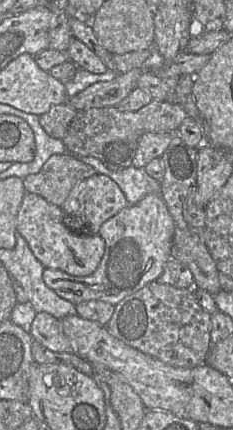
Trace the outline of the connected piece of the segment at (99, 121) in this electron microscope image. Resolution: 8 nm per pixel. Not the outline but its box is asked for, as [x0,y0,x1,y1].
[62,100,187,171]

